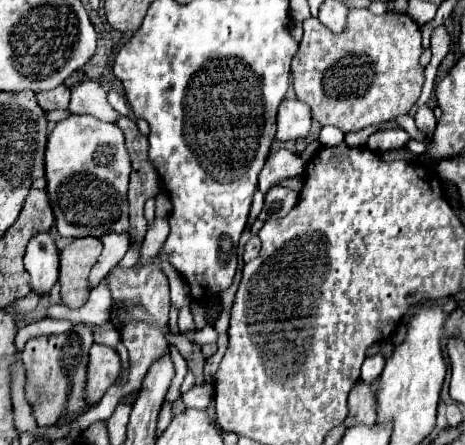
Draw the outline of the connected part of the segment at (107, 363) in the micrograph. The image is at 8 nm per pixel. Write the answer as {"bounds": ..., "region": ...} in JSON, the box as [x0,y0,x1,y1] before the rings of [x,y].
{"bounds":[87,346,121,406],"region":[[[91,346],[89,354],[89,380],[87,380],[87,404],[93,406],[103,398],[109,386],[115,384],[121,372],[121,358],[111,346]]]}

